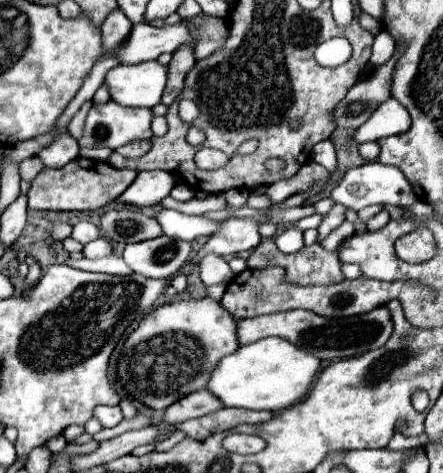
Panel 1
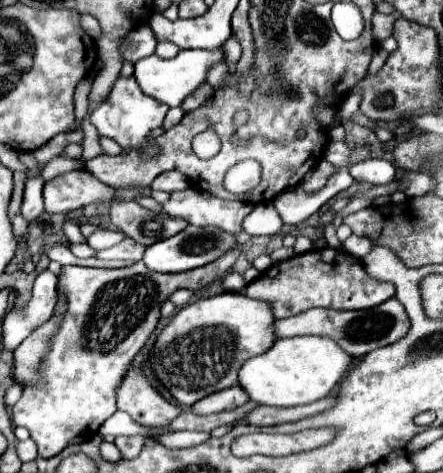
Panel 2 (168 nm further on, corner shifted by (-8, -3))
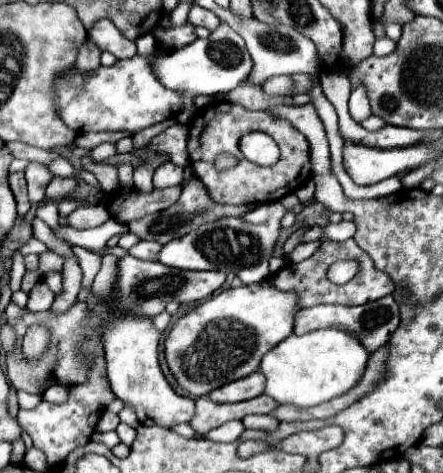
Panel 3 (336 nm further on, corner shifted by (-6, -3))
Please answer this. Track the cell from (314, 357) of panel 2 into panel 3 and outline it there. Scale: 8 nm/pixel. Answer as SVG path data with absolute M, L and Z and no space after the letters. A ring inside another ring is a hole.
M338 328L314 330L304 336L288 336L276 344L260 362L260 372L266 378L264 394L274 398L278 404L292 404L298 408L318 406L350 390L358 378L362 378L366 362L366 350L356 338Z

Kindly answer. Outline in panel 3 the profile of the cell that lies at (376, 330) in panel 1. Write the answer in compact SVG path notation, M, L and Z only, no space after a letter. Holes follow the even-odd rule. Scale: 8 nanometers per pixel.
M384 296L380 300L362 304L362 306L340 306L340 304L328 304L328 306L312 306L312 308L302 308L298 310L294 318L294 334L306 334L312 330L320 328L340 328L352 334L362 342L362 346L368 352L376 352L380 346L384 346L392 332L400 324L400 308L392 296Z

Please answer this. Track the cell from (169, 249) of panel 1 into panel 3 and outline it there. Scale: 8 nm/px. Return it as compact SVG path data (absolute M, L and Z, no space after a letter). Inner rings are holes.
M280 202L260 204L242 218L220 218L202 224L186 236L174 238L158 252L158 262L180 270L222 270L234 272L244 284L256 284L268 278L268 258L280 232L280 218L288 210Z

